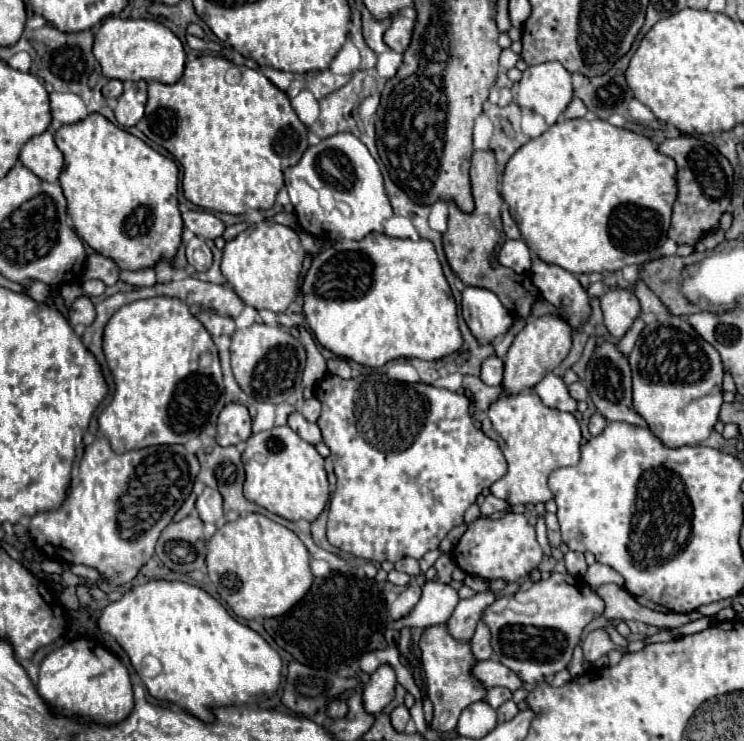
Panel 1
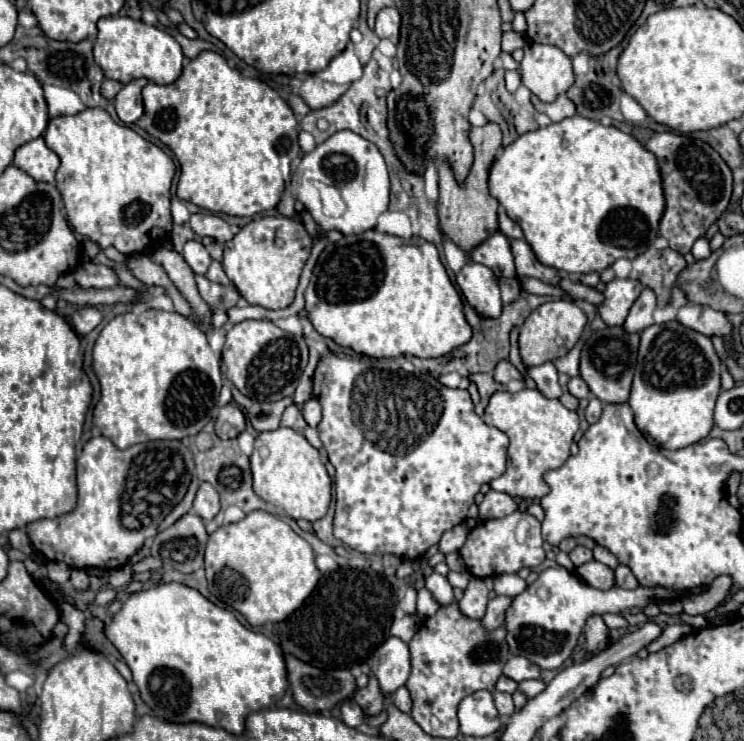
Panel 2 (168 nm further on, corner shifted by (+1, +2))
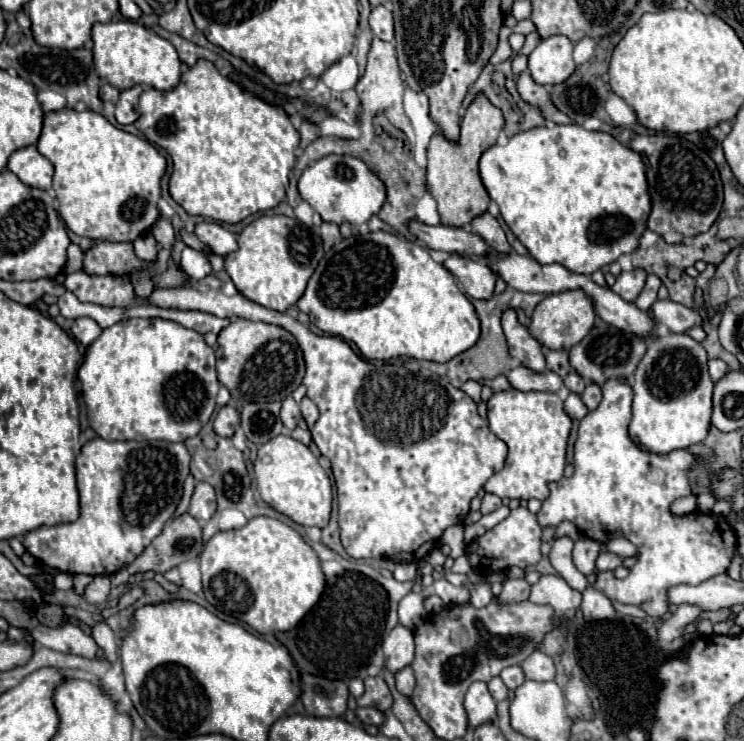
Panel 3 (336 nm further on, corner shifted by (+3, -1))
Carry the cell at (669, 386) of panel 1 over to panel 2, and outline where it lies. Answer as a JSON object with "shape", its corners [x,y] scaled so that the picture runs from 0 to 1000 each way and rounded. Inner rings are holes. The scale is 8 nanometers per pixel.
{"shape":[[[910,433],[862,447],[862,466],[845,547],[859,582],[891,606],[915,606],[948,592],[958,576],[961,538],[969,528],[969,487],[956,457]]]}

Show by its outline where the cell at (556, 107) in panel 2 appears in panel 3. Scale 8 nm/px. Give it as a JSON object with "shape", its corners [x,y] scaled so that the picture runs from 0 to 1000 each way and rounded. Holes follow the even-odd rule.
{"shape":[[[703,97],[695,108],[695,121],[700,127],[700,132],[714,140],[714,143],[722,143],[727,148],[727,157],[733,162],[741,162],[746,167],[765,167],[767,159],[754,154],[754,148],[749,148],[749,143],[743,143],[741,138],[741,127],[733,116],[724,116],[716,111],[716,105],[711,103],[711,97]]]}

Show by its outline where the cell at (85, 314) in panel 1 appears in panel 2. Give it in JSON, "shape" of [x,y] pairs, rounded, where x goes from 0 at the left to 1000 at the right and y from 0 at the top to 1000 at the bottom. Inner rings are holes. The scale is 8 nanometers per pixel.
{"shape":[[[112,414],[106,420],[98,422],[95,428],[95,436],[98,436],[98,444],[106,449],[106,452],[120,452],[133,436],[136,436],[138,425],[130,414]]]}

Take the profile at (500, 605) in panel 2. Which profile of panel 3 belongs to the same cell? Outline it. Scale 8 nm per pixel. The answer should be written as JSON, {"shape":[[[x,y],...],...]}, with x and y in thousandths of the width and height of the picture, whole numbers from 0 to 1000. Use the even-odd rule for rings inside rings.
{"shape":[[[692,780],[692,783],[679,783],[676,785],[676,796],[668,804],[668,810],[673,815],[690,815],[690,812],[703,812],[711,807],[711,796],[714,791],[706,785],[706,780]]]}

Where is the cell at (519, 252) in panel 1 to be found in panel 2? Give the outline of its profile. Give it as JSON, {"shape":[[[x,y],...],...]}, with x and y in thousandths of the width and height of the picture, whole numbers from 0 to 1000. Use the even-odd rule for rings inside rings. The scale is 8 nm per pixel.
{"shape":[[[663,314],[655,320],[647,331],[641,331],[633,341],[630,350],[647,358],[655,358],[663,363],[668,374],[695,374],[692,368],[692,355],[684,333],[684,323],[676,314]]]}

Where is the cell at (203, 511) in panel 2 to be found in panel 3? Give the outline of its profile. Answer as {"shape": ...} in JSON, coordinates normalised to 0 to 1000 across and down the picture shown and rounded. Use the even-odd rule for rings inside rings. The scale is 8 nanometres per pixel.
{"shape":[[[265,650],[259,672],[257,672],[257,683],[254,683],[254,694],[265,702],[281,702],[289,691],[289,667],[286,667],[286,656],[281,656],[278,650]]]}

